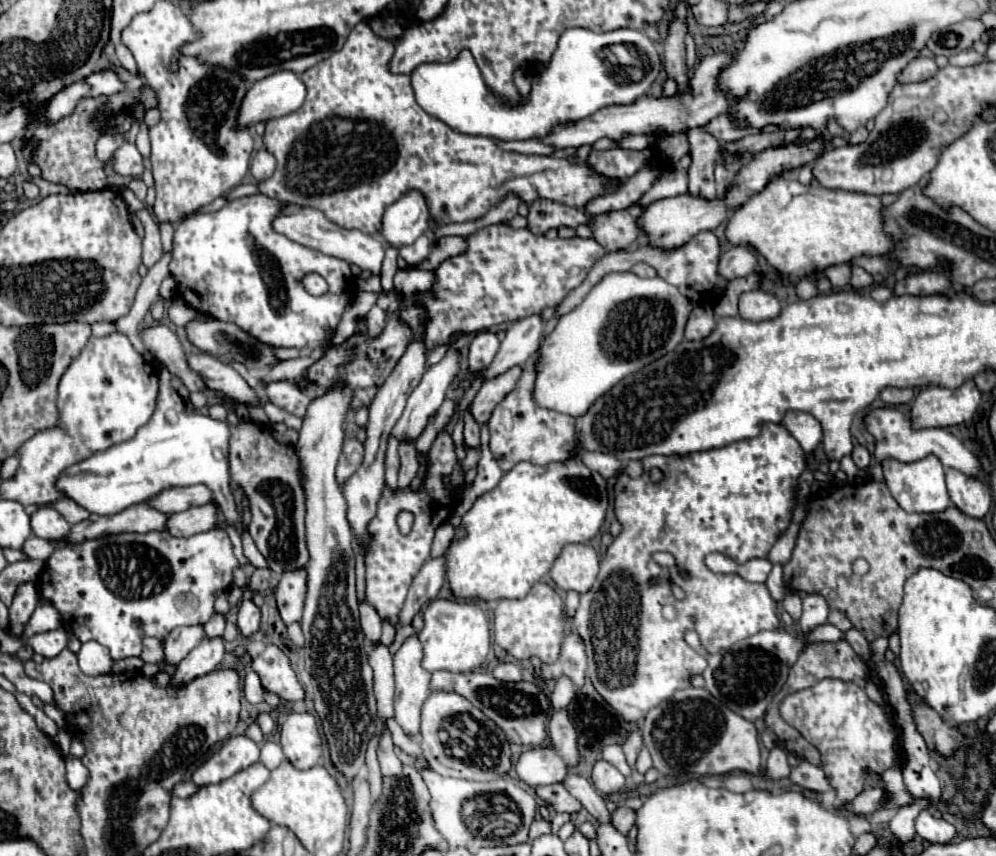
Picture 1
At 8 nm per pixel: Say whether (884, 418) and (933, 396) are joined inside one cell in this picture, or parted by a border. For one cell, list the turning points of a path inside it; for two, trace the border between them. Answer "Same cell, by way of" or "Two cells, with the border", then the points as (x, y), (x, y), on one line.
Two cells, with the border (909, 415), (909, 418), (911, 418), (913, 426), (915, 428), (947, 428)

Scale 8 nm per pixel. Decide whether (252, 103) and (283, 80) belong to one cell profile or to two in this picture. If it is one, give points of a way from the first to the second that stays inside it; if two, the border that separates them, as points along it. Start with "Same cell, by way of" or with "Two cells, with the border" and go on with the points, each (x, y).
Same cell, by way of (253, 103)

